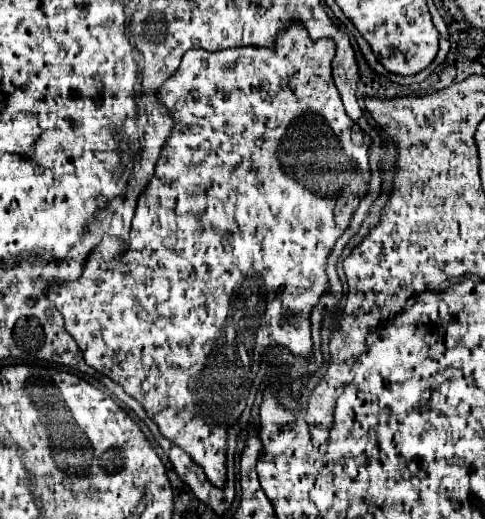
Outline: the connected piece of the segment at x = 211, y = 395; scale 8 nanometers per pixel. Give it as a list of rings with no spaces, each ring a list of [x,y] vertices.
[[[299,25],[295,29],[287,29],[287,33],[283,33],[283,37],[279,37],[279,49],[255,49],[255,47],[237,47],[237,49],[225,49],[225,51],[219,51],[219,53],[207,53],[203,49],[191,49],[183,55],[183,61],[179,65],[179,69],[175,71],[173,77],[169,77],[161,91],[159,91],[159,101],[163,101],[163,105],[167,105],[167,109],[171,111],[173,119],[175,119],[175,129],[173,129],[173,135],[171,139],[167,141],[167,145],[163,147],[163,153],[161,153],[161,159],[157,161],[155,165],[155,175],[151,177],[147,189],[141,193],[139,197],[139,203],[137,203],[137,211],[135,211],[135,217],[133,217],[133,227],[131,227],[131,233],[129,233],[129,241],[127,241],[127,253],[119,259],[117,257],[117,251],[121,251],[123,243],[117,241],[115,237],[105,237],[89,255],[87,263],[85,263],[85,269],[83,269],[83,275],[77,279],[77,281],[71,281],[71,283],[65,283],[65,285],[53,285],[47,293],[47,297],[55,303],[55,307],[59,309],[59,313],[63,315],[65,319],[65,329],[75,337],[75,341],[79,343],[79,349],[85,357],[85,363],[91,365],[97,373],[103,373],[107,375],[111,381],[115,381],[117,385],[121,385],[125,389],[125,393],[129,393],[133,399],[137,399],[147,415],[157,423],[159,431],[175,445],[179,445],[197,465],[203,467],[207,479],[217,485],[217,487],[223,487],[225,485],[225,439],[227,439],[227,429],[231,425],[235,425],[237,417],[243,413],[245,409],[245,401],[247,401],[247,395],[249,395],[249,385],[253,379],[257,369],[259,369],[259,357],[263,353],[265,347],[269,345],[283,345],[287,349],[291,349],[293,355],[297,357],[311,357],[311,347],[313,347],[313,341],[311,341],[311,321],[309,321],[309,313],[313,309],[313,305],[319,301],[319,297],[327,291],[327,275],[325,275],[325,265],[327,265],[327,255],[331,253],[335,241],[341,237],[341,233],[347,229],[351,217],[353,217],[353,211],[357,209],[359,201],[365,197],[367,193],[367,183],[369,183],[369,145],[371,145],[371,139],[359,129],[359,125],[355,125],[355,121],[351,121],[343,109],[343,103],[339,101],[339,93],[337,93],[337,87],[333,83],[333,77],[331,77],[331,61],[335,57],[335,43],[331,39],[323,39],[323,41],[311,41],[307,37],[307,31],[305,29],[299,29]]]

